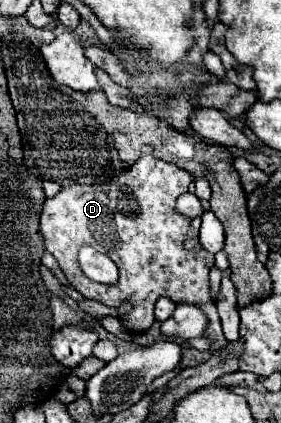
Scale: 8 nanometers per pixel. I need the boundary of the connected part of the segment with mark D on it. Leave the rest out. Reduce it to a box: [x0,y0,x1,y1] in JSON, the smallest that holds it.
[40,154,226,352]

